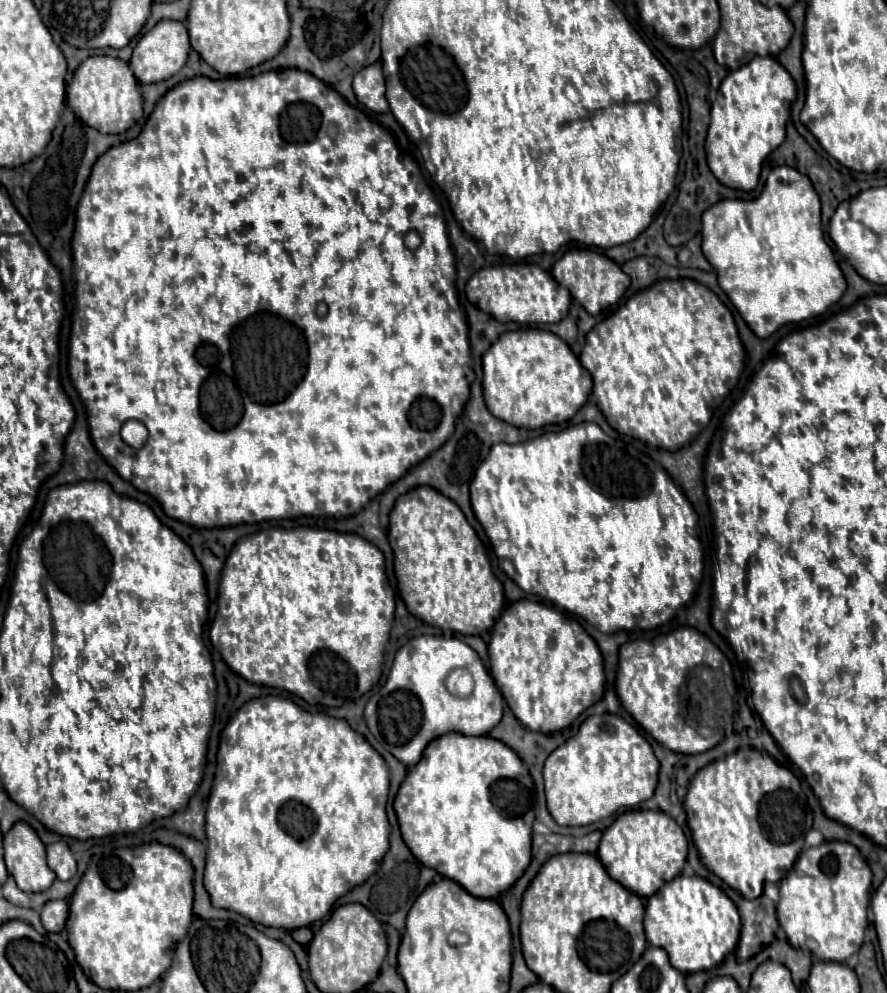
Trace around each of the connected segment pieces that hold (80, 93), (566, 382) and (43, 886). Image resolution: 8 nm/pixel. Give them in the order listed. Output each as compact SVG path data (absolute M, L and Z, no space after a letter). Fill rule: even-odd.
M91 56L75 70L67 86L67 104L83 122L103 134L121 134L143 116L139 82L129 64L113 56Z
M527 328L505 332L499 336L495 344L485 352L482 360L482 388L487 408L495 418L505 420L517 428L541 428L545 424L563 424L575 416L575 412L587 402L587 396L593 388L591 374L581 366L577 356L569 350L569 346L553 332Z
M23 820L5 834L5 864L25 892L47 890L55 880L55 872L45 862L45 844Z

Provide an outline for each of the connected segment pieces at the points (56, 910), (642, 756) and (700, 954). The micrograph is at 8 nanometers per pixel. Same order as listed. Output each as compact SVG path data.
M49 900L41 910L41 922L47 932L61 932L65 928L69 904L67 900Z
M589 716L575 736L555 748L543 766L547 808L561 826L587 826L619 808L649 800L657 786L659 762L649 742L621 716Z
M677 876L655 892L645 907L645 936L651 946L663 946L671 964L683 972L709 970L737 946L739 912L733 900L715 884L701 876Z

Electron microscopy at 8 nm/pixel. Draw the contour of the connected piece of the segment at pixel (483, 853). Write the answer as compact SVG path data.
M447 732L435 738L425 748L423 758L409 768L393 806L403 840L423 866L435 868L445 878L455 878L455 882L477 898L497 898L513 886L531 862L531 826L535 820L533 790L529 770L507 744L491 736Z

